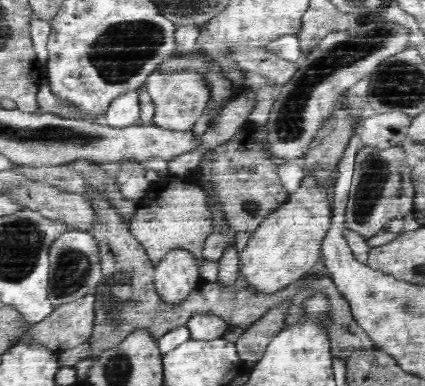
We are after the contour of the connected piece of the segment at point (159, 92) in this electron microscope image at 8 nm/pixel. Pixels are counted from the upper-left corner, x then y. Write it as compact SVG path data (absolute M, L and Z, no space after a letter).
M153 70L146 78L145 90L152 97L156 106L152 126L159 126L166 130L177 130L178 132L193 129L197 119L202 116L210 97L209 90L203 86L202 76L195 71L188 73L181 71L178 75Z

